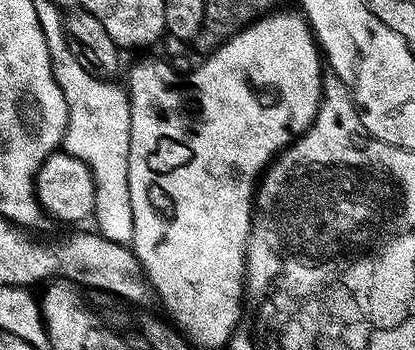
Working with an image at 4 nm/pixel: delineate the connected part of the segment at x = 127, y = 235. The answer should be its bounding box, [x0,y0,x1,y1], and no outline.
[44,21,135,245]

